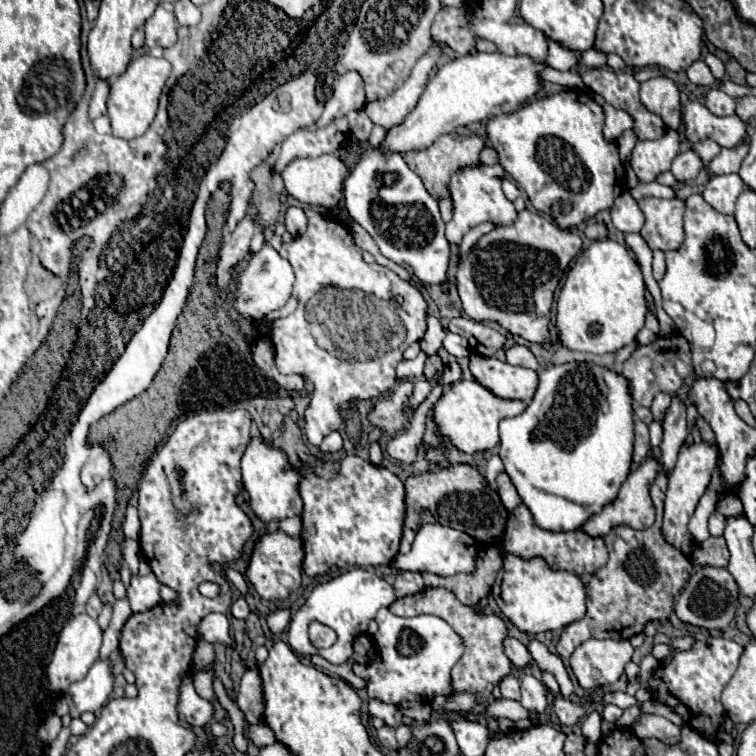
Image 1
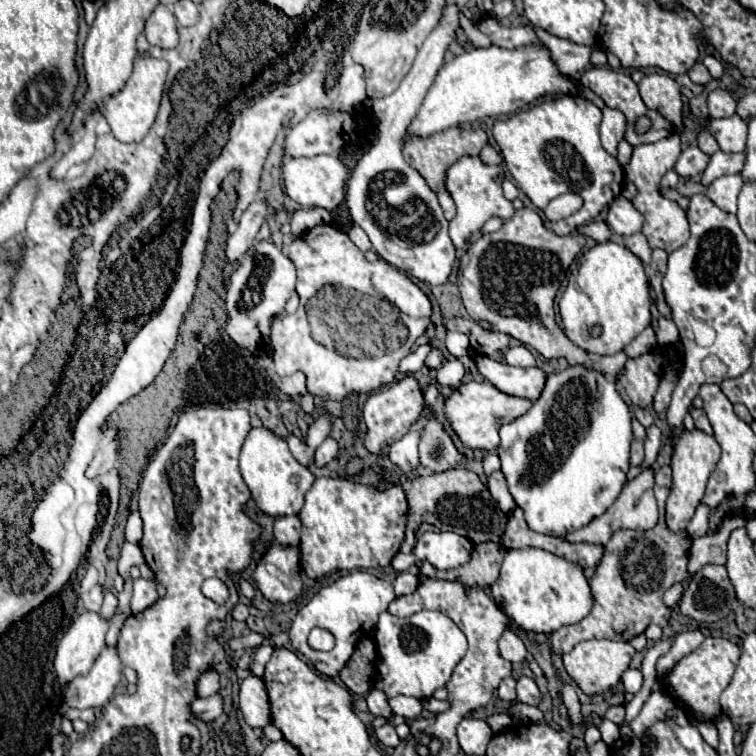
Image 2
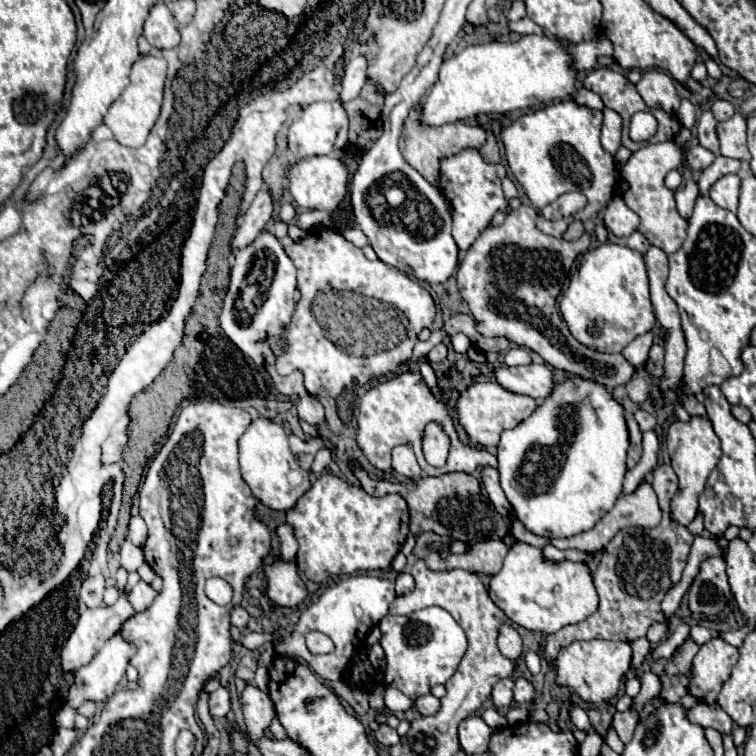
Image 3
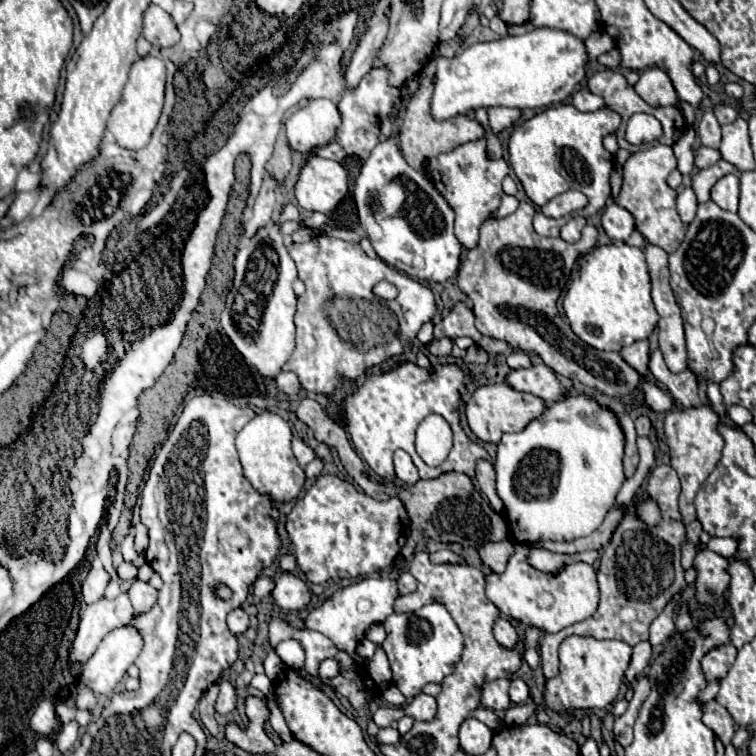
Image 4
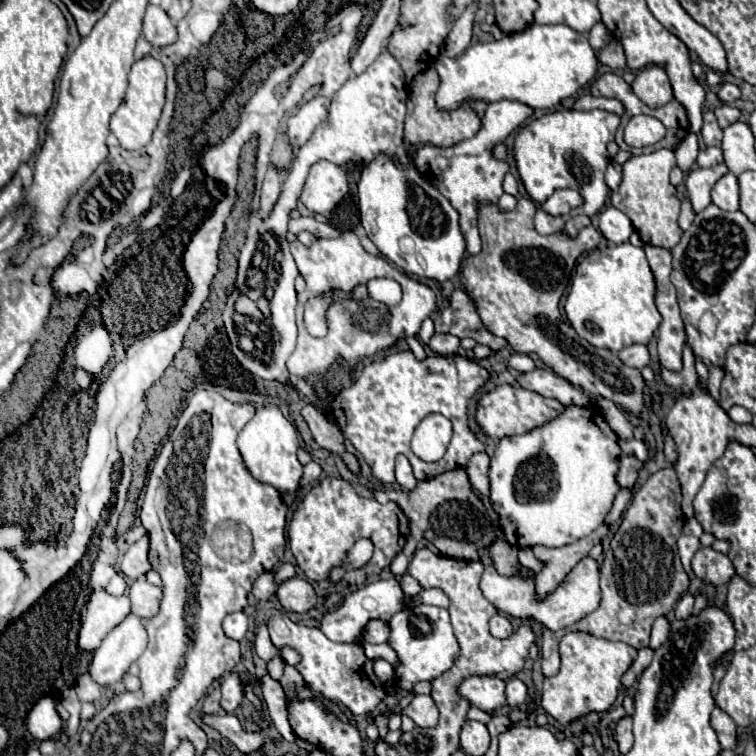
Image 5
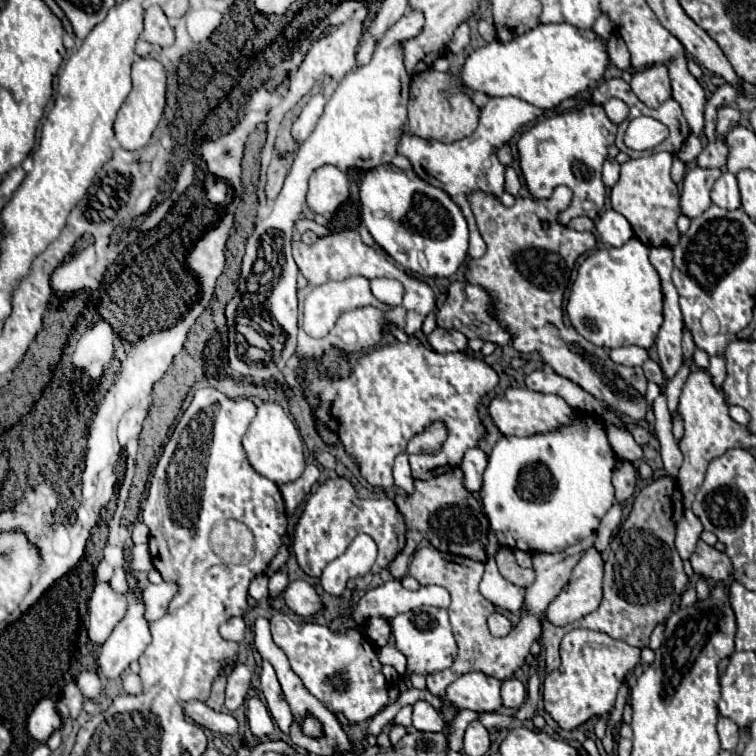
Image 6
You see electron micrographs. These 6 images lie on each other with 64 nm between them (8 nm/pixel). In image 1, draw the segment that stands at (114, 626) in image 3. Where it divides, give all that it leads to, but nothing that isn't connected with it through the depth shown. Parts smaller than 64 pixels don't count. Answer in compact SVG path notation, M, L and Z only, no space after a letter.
M78 614L72 616L66 624L64 630L60 632L58 644L54 648L52 660L46 668L46 676L48 676L48 690L50 692L66 692L70 688L72 682L78 682L86 676L88 668L98 660L98 650L102 644L102 630L98 626L98 622L94 618L90 618L88 614Z

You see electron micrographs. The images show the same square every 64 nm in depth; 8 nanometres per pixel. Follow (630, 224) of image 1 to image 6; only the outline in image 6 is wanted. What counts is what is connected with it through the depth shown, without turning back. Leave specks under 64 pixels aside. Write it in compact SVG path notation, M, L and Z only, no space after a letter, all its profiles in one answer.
M612 208L598 216L596 232L598 232L600 240L610 246L622 246L624 242L628 242L634 236L630 222Z

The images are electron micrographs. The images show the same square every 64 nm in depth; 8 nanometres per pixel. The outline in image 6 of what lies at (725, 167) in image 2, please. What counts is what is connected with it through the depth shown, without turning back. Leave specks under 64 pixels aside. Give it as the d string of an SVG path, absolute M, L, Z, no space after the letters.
M696 166L696 168L688 170L688 174L684 178L682 198L680 198L682 212L688 218L700 216L712 204L710 190L712 190L712 186L720 174L722 174L722 170L718 170L718 168L698 170L698 166Z

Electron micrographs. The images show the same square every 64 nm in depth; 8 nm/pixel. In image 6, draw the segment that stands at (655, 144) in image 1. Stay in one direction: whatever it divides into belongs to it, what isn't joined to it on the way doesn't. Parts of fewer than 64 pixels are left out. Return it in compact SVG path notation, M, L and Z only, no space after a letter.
M656 152L652 156L628 160L622 164L620 180L610 194L612 208L630 222L636 238L646 246L672 248L680 240L680 232L676 228L676 218L680 216L680 196L670 178L672 158L674 156L670 152Z

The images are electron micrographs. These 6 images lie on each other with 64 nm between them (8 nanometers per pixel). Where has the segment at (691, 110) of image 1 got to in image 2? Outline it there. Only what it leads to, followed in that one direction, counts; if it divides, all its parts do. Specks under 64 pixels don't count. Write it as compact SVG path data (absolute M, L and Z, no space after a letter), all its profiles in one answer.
M734 114L730 118L710 118L708 132L716 138L724 152L744 152L746 150L746 122Z

